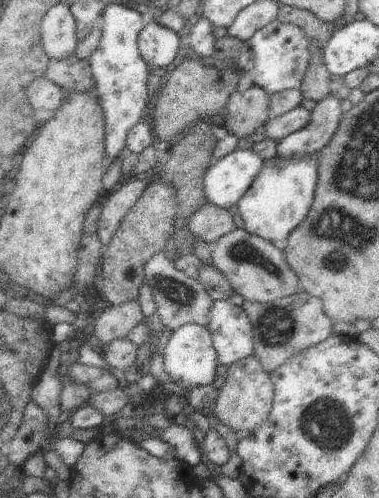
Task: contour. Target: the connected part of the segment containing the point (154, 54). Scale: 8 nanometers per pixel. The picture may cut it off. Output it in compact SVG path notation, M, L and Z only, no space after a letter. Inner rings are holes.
M150 18L137 36L140 56L150 67L156 68L168 66L176 58L178 46L182 42L183 34L174 32Z

